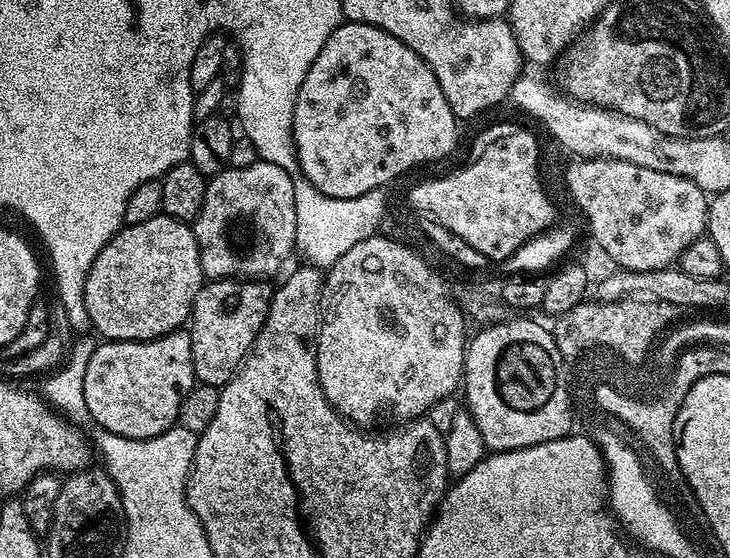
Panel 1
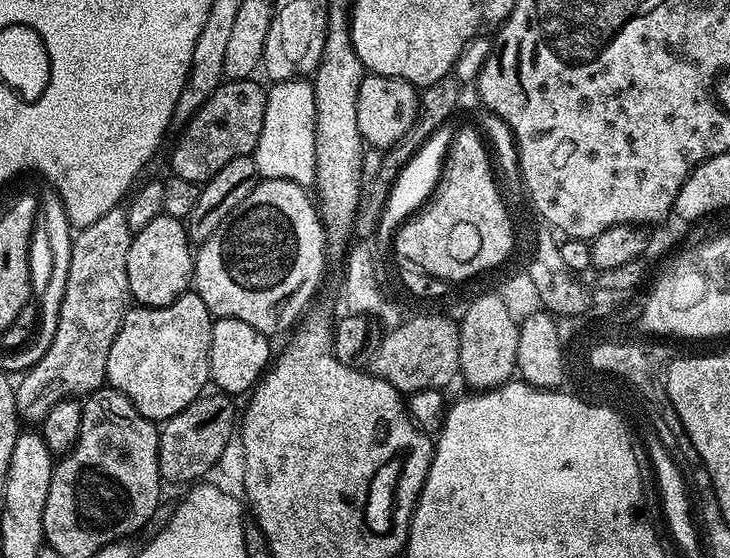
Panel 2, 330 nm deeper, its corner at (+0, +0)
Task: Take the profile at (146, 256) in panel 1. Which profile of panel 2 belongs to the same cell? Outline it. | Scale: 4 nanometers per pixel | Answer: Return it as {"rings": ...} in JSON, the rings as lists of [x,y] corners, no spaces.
{"rings":[[[163,214],[154,218],[150,226],[142,226],[142,230],[133,235],[126,256],[131,299],[145,308],[161,308],[174,302],[183,292],[189,291],[193,263],[194,248],[188,238],[185,221]]]}

